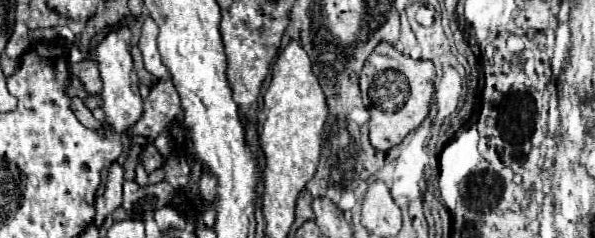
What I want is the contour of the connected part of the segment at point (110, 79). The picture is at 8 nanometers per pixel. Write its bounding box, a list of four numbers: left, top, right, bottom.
[89,31,143,133]

